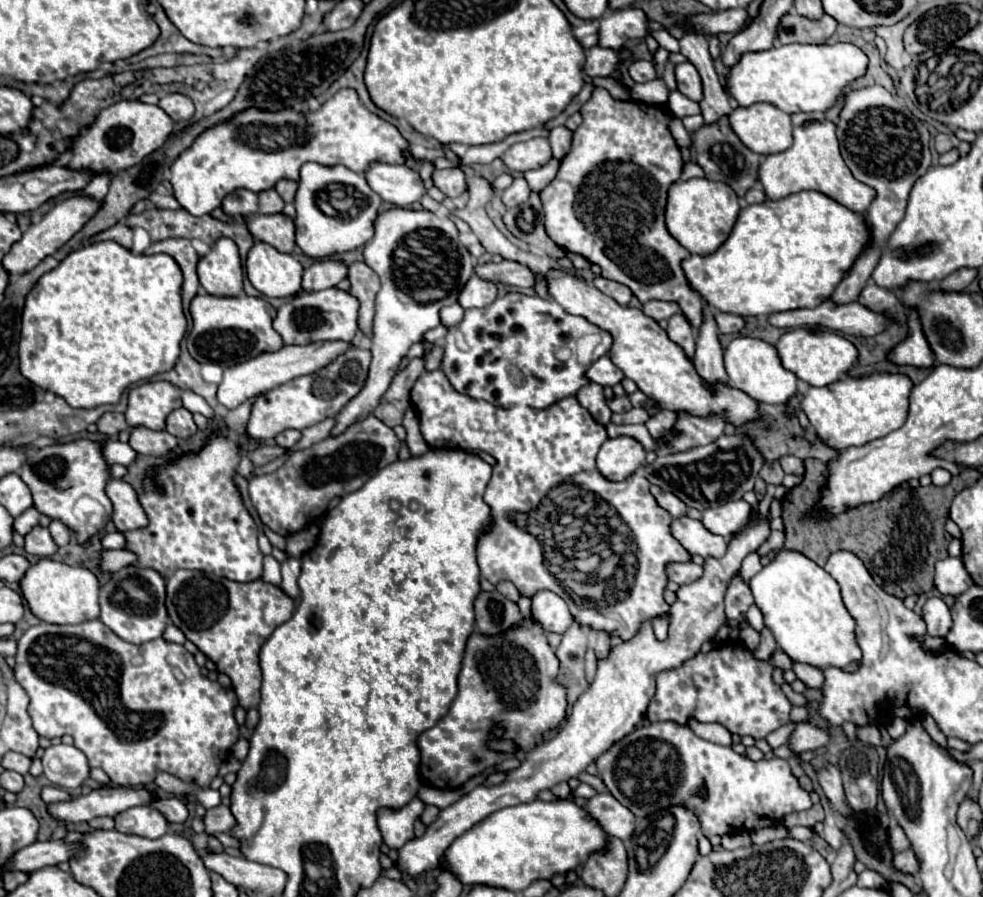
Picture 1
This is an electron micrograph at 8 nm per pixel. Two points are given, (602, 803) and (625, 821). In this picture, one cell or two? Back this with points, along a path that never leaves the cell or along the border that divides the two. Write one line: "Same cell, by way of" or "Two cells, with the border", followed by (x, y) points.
Same cell, by way of (617, 806)

